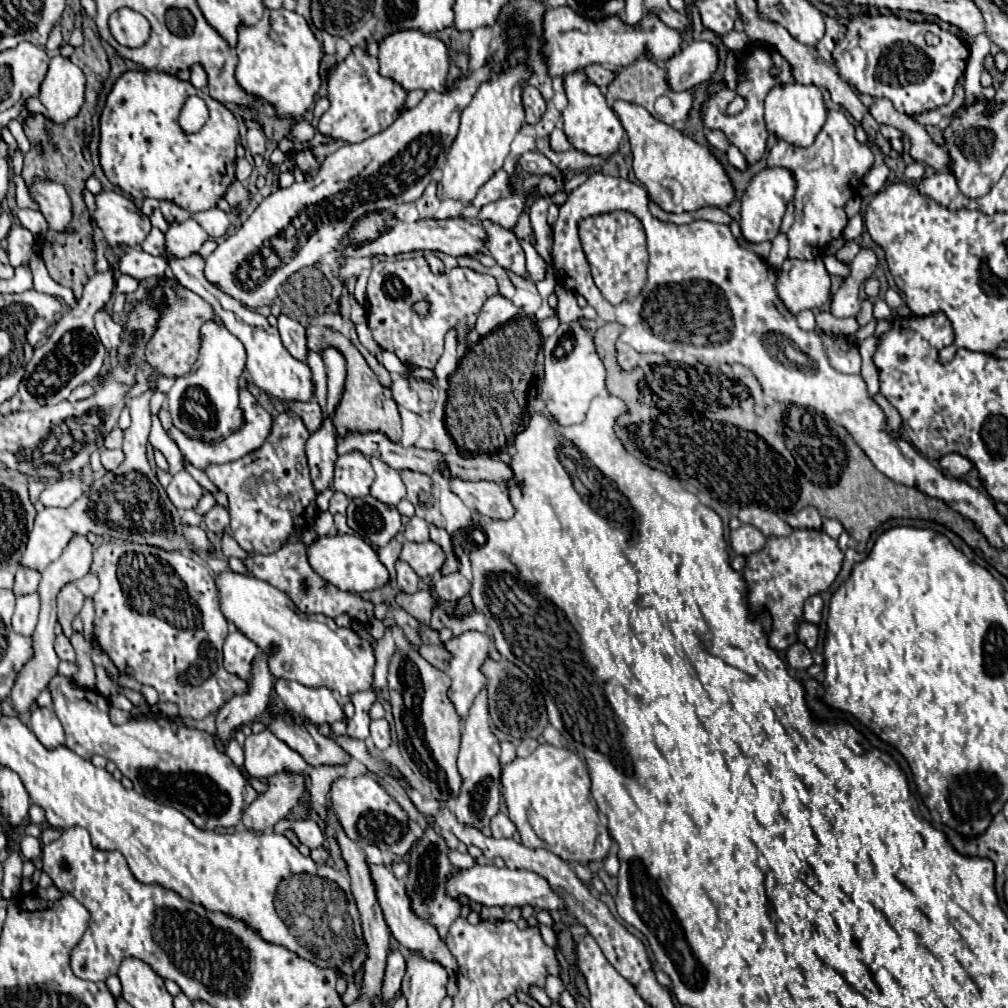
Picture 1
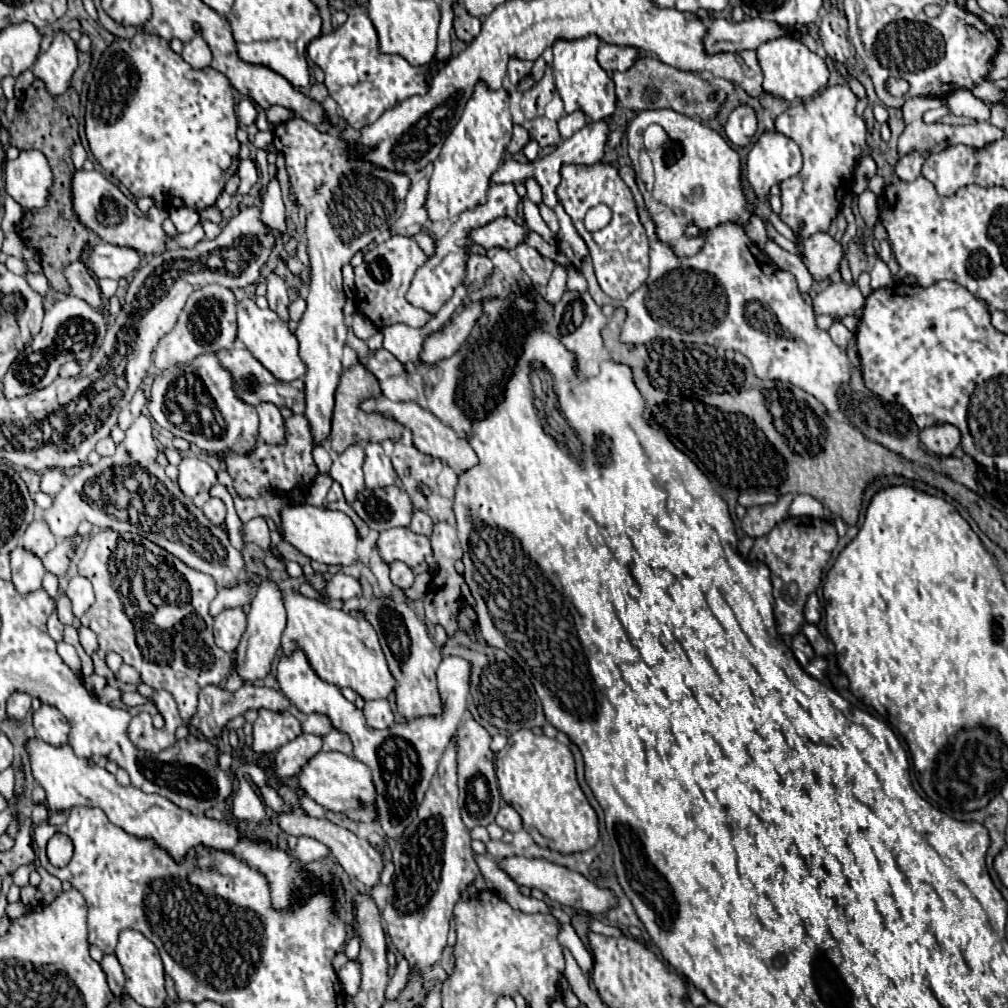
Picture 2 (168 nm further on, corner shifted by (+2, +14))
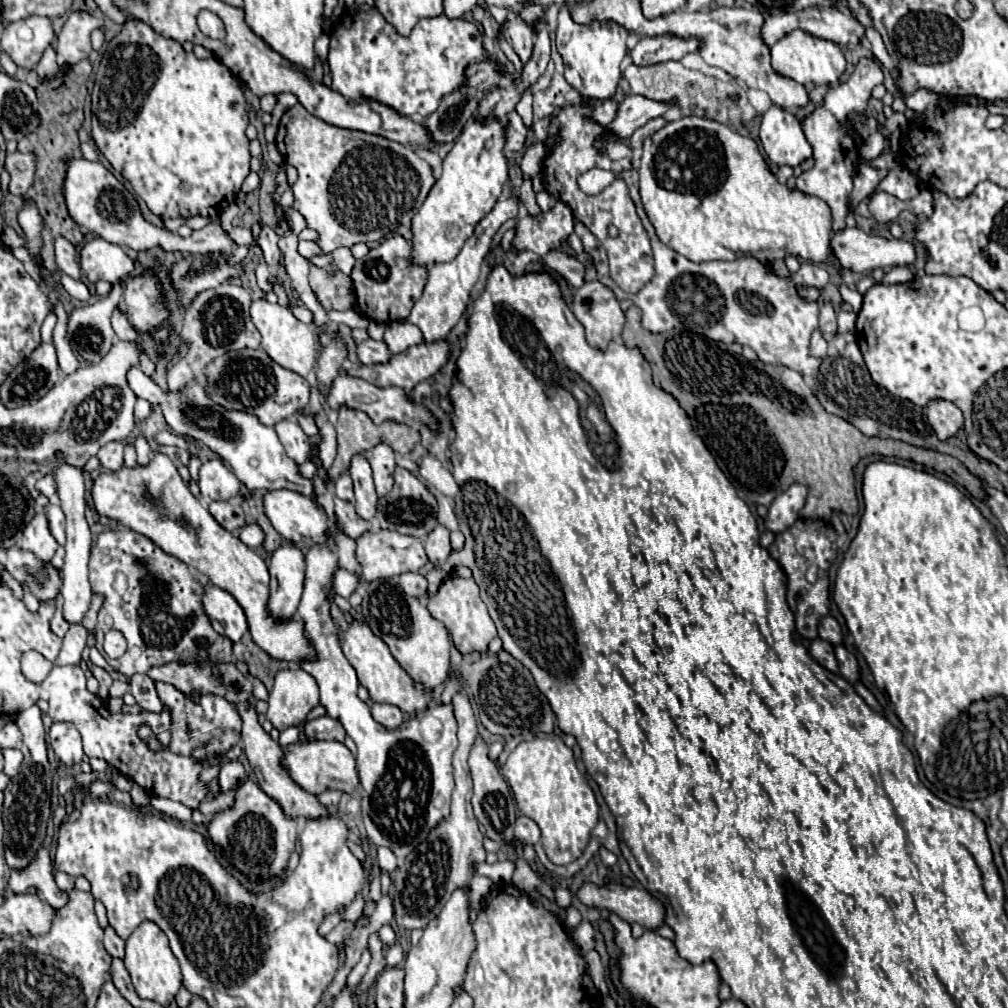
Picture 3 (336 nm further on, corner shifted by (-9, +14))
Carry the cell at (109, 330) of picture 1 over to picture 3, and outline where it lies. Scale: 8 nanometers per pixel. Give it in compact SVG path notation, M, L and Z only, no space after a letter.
M58 236L54 240L54 250L56 250L56 266L66 272L68 276L80 280L82 278L82 270L78 264L78 252L74 248L74 244L70 244L66 238Z

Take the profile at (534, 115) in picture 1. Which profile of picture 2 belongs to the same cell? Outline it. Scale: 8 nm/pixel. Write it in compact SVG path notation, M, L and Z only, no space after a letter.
M511 58L509 62L509 80L511 84L519 84L523 78L527 78L531 74L531 68L533 68L533 62L527 62L527 60L517 60L517 58Z

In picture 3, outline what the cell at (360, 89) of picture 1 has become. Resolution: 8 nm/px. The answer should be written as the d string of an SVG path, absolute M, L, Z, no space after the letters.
M370 8L350 10L338 20L330 36L328 66L332 72L332 90L338 90L344 98L374 98L402 116L422 122L438 108L442 96L466 82L466 66L486 58L488 52L484 50L482 34L470 20L440 14L438 18L420 20L410 36L400 36L376 8Z

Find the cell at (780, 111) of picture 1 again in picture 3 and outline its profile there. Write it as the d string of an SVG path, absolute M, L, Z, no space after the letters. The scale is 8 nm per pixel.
M792 30L772 46L772 68L778 74L788 76L800 84L836 84L846 68L846 58L836 42L816 38L804 30Z

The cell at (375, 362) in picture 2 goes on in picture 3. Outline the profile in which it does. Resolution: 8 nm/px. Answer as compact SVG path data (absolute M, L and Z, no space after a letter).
M372 338L358 342L356 354L362 364L378 364L378 362L386 362L386 358L390 358L388 346L384 342L376 342Z

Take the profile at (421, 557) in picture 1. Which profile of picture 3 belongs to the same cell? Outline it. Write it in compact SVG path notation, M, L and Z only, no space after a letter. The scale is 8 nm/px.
M390 530L378 532L364 532L356 538L356 572L360 574L362 582L372 582L376 578L390 578L402 572L418 572L426 562L428 556L424 552L424 542L412 536L402 536Z

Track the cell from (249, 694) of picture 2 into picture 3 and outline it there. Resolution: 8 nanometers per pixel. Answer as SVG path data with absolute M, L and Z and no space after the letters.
M154 682L156 694L162 700L162 704L170 710L170 752L178 756L190 756L198 758L198 762L210 762L210 758L224 756L234 744L240 742L240 726L242 720L234 706L230 706L226 700L218 696L202 696L198 702L192 702L182 692L178 692L172 684L166 682Z

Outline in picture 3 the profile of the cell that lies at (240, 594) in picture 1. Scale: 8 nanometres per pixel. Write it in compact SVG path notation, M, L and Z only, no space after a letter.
M354 620L348 630L342 644L342 652L346 656L346 660L350 662L350 666L356 670L360 684L370 692L370 698L374 702L380 704L392 704L398 706L402 712L416 712L416 710L424 710L430 702L432 702L432 692L428 688L424 688L422 684L414 682L404 668L394 660L394 656L390 654L388 646L376 638L372 634L372 630L368 628L368 624L360 624L358 620Z

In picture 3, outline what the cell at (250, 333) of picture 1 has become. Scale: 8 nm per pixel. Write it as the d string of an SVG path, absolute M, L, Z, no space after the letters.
M266 298L254 300L250 306L250 314L258 332L262 334L262 348L268 352L268 356L282 368L292 370L300 376L308 376L310 370L316 366L316 356L318 356L312 330L304 322L294 318L294 314L288 308L280 304L270 304Z

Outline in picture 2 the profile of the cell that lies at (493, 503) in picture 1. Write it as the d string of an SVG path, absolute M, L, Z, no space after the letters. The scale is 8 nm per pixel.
M381 396L381 398L369 398L361 404L361 408L365 412L381 412L393 420L397 420L399 424L411 428L413 432L413 442L415 448L423 454L431 454L433 458L443 460L447 466L451 466L457 474L463 474L463 470L471 470L471 466L475 466L477 454L475 450L471 450L471 444L467 442L465 436L459 436L455 430L451 430L447 424L443 424L439 418L435 418L429 410L423 410L421 406L417 406L415 402L391 402L389 398Z

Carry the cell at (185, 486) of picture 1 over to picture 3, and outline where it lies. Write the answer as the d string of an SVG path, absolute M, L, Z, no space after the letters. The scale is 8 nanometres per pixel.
M206 460L200 468L200 492L210 500L230 500L240 492L236 474L222 460Z

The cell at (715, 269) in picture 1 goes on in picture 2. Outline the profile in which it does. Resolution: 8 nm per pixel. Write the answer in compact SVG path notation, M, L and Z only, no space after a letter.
M623 166L619 168L619 176L635 196L639 218L647 230L651 248L649 278L641 290L633 292L625 302L615 302L603 294L595 280L585 242L577 236L563 204L557 204L555 210L561 226L556 234L557 246L569 258L570 264L587 278L593 300L597 304L613 304L627 310L621 342L647 344L651 340L667 338L673 342L703 342L715 346L717 338L721 348L745 354L751 360L757 378L791 382L793 386L813 394L831 414L837 414L841 406L839 390L843 384L851 382L851 362L847 352L831 340L829 332L817 326L815 312L797 290L795 276L777 266L773 268L771 262L761 262L765 256L737 222L725 222L711 230L699 230L699 226L689 224L687 234L705 234L707 240L695 256L675 256L675 252L657 238L655 224L651 222L635 182L635 170L631 166Z

